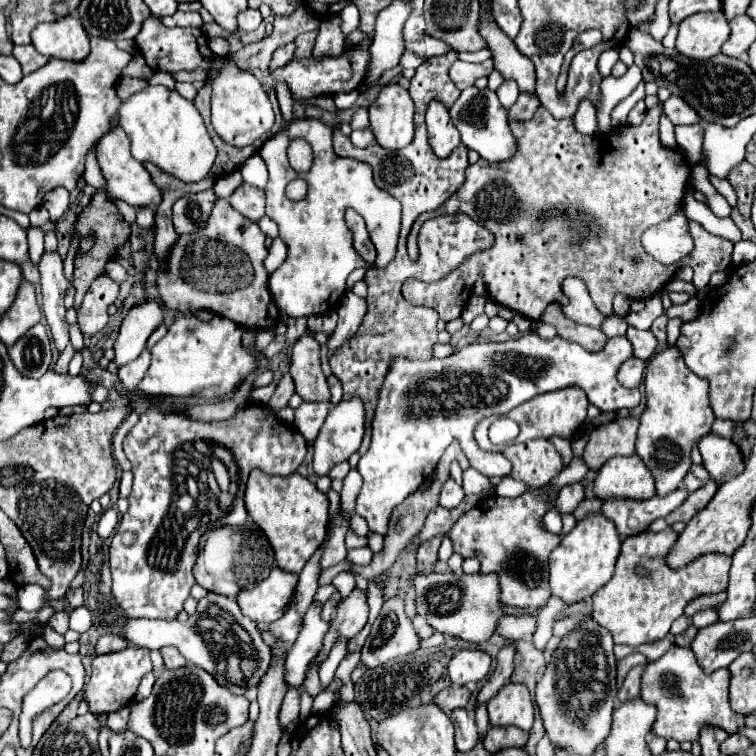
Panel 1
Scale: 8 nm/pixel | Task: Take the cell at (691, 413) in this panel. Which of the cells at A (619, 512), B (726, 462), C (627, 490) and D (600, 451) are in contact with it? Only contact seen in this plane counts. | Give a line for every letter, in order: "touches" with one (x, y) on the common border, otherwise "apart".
A: touches (669, 493)
B: touches (701, 437)
C: touches (649, 471)
D: touches (636, 435)

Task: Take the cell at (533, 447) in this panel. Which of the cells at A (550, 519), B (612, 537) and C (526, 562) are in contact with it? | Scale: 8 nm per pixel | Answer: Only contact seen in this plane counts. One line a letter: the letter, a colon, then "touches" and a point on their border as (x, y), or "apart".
A: apart
B: apart
C: touches (547, 482)

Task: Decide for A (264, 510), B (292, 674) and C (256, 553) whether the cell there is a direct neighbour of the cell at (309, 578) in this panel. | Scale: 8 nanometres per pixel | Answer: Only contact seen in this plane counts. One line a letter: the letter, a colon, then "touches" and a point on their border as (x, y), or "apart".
A: touches (309, 558)
B: touches (307, 608)
C: apart

